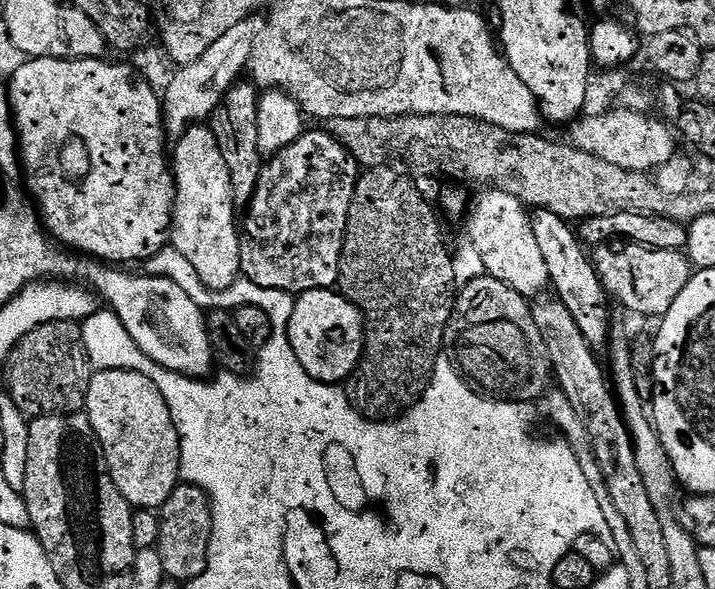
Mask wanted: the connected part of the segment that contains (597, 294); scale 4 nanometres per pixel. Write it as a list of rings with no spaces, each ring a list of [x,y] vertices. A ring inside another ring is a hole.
[[[537,208],[531,213],[531,218],[534,238],[538,238],[538,247],[542,249],[551,287],[556,287],[555,295],[564,303],[566,310],[570,310],[574,322],[578,322],[578,330],[582,330],[593,349],[603,349],[610,340],[607,312],[610,296],[596,272],[593,257],[584,253],[585,245],[574,231],[573,225],[558,214],[550,214],[550,210]]]

